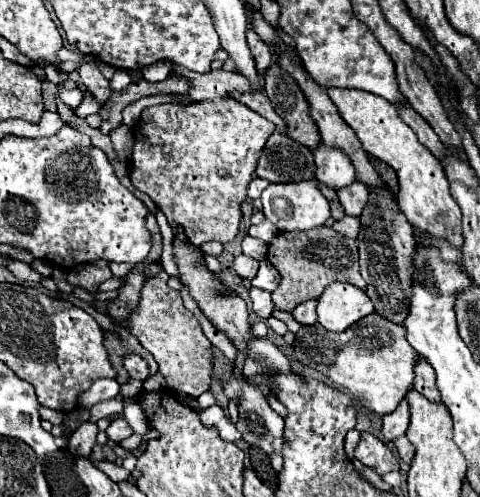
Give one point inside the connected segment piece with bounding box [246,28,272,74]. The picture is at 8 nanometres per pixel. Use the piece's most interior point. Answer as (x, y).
(262, 54)

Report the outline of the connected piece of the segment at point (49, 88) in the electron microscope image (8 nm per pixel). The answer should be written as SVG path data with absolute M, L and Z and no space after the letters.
M46 78L44 79L43 84L44 84L43 91L47 92L42 93L44 108L51 112L57 112L55 97L57 86L52 85L52 83L50 83Z

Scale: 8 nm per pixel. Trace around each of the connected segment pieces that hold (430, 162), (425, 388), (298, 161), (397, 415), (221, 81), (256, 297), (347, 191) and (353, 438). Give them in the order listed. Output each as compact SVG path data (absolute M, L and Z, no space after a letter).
M328 88L326 92L330 100L336 104L340 116L356 132L364 150L396 170L400 182L398 202L412 228L422 230L432 238L446 240L454 248L462 248L460 208L450 194L444 168L440 160L434 158L434 154L424 144L420 144L416 132L398 116L396 108L388 100L364 90Z
M418 356L418 362L416 362L416 378L414 378L414 388L424 394L428 400L432 402L440 402L440 394L438 394L438 388L436 388L436 374L434 374L434 368L428 366L426 358L420 358Z
M274 132L262 150L256 174L268 182L316 180L312 150L282 132Z
M402 400L398 404L398 408L392 414L382 416L384 426L382 426L382 434L386 440L396 440L400 436L406 434L408 424L410 424L410 410L408 410L408 402Z
M174 66L172 74L186 74L194 82L192 90L186 92L192 100L214 100L226 96L226 92L238 90L238 92L250 92L250 82L240 78L236 72L226 72L226 70L210 70L206 74L194 74L190 70L182 70L180 66Z
M250 288L250 300L252 300L252 310L260 316L260 318L270 318L274 302L270 298L270 292L260 290L260 288Z
M354 180L352 184L336 190L340 204L344 206L346 214L356 214L360 216L362 206L366 204L366 194L368 194L368 186L364 186L360 180Z
M356 429L350 430L345 437L344 449L346 455L350 460L354 459L354 450L359 440L360 440L360 432L358 432Z

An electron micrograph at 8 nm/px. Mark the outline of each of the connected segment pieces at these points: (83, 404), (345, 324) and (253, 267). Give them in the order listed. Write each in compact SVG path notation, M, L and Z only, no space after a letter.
M100 378L94 382L94 386L90 386L90 390L84 390L84 394L80 394L80 408L90 410L94 404L118 396L118 390L120 390L120 384L116 380Z
M332 282L326 286L316 308L318 322L330 332L344 332L372 312L374 306L366 292L342 282Z
M240 254L240 256L234 258L234 270L236 270L238 276L252 280L256 276L256 272L258 272L258 260Z

